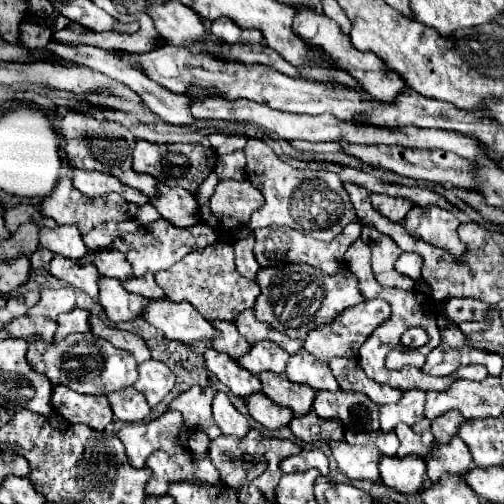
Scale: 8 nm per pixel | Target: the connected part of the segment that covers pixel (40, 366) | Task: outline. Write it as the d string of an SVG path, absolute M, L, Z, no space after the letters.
M72 334L60 344L28 344L28 364L34 372L44 374L54 386L64 384L80 394L108 394L134 386L138 380L138 364L132 354L108 344L108 340L94 334Z

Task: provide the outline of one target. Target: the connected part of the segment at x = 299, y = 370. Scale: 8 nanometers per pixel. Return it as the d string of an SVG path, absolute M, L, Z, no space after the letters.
M300 350L296 356L290 358L286 376L290 382L300 382L308 384L310 388L318 390L328 390L328 392L340 392L340 386L336 378L332 376L332 370L326 362L318 362L312 354Z

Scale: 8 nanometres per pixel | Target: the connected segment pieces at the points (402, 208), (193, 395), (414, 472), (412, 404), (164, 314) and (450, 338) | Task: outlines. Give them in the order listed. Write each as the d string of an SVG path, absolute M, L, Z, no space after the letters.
M372 194L370 200L372 200L372 208L378 210L382 216L386 216L390 222L402 222L406 212L412 208L412 202L384 194Z
M192 386L190 390L182 392L178 398L174 398L170 402L170 410L178 410L184 416L184 424L188 424L188 428L192 432L202 430L214 440L222 434L212 418L210 404L212 404L214 394L216 394L216 390L210 386L206 386L206 388Z
M416 456L382 458L380 476L382 476L382 482L394 488L398 494L404 494L404 496L420 494L426 478L426 462L416 460Z
M421 390L404 391L397 404L380 406L380 428L390 432L400 423L412 427L424 417L425 401L426 393Z
M156 300L144 310L144 320L162 330L168 340L196 344L198 340L214 340L220 332L188 302Z
M448 326L448 328L440 330L440 338L444 344L448 344L452 348L462 348L468 344L468 338L458 330L458 326Z

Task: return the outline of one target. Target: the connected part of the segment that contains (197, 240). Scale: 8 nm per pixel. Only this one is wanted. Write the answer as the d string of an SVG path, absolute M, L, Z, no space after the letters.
M156 220L148 226L140 226L138 232L116 238L112 248L124 252L126 260L132 264L134 268L134 276L144 276L146 272L160 272L160 270L168 270L172 264L176 264L178 260L182 260L188 252L194 250L204 250L206 246L210 246L212 242L216 242L218 232L212 232L212 228L204 228L204 224L196 224L190 228L176 228L166 220Z

